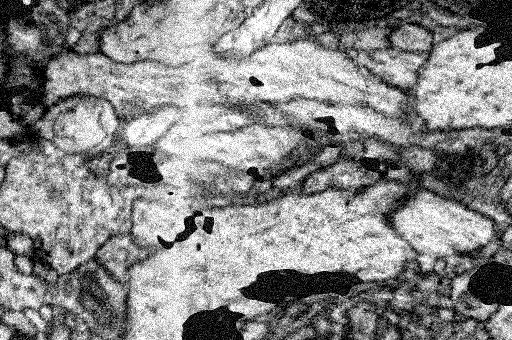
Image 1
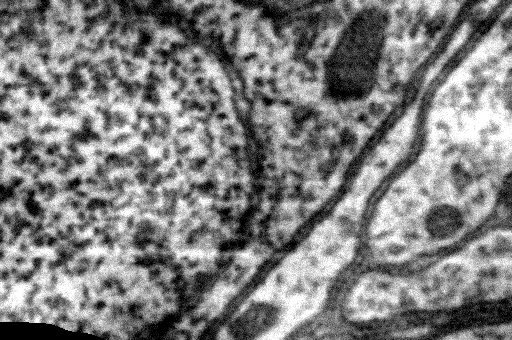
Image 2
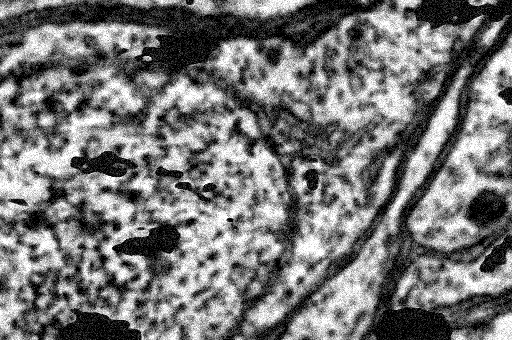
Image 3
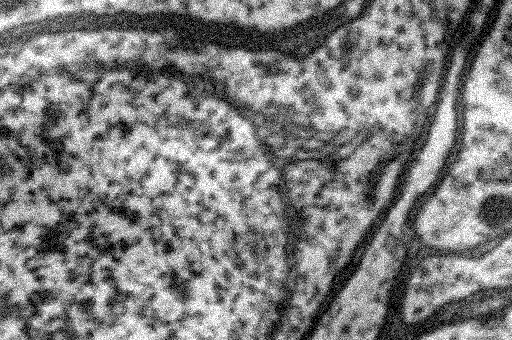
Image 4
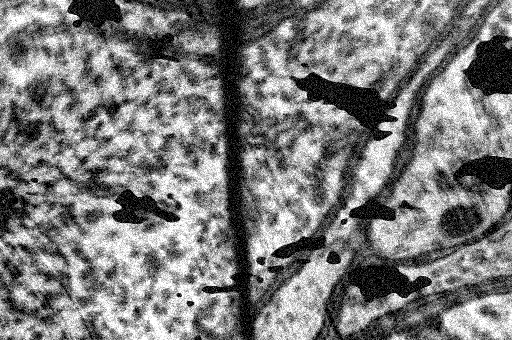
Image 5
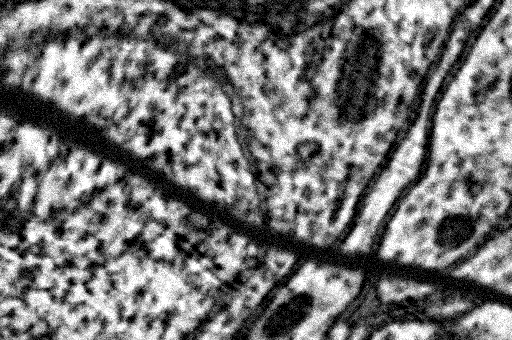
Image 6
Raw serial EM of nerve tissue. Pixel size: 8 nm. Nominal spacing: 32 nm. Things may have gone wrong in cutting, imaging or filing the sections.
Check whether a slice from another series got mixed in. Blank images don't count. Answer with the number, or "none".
1

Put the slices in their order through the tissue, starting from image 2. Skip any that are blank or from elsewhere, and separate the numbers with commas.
2, 6, 5, 4, 3

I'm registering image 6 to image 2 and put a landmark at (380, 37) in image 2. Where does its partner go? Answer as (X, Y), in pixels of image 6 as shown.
(382, 54)

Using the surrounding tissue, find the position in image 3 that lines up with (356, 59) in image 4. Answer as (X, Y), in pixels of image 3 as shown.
(362, 49)

